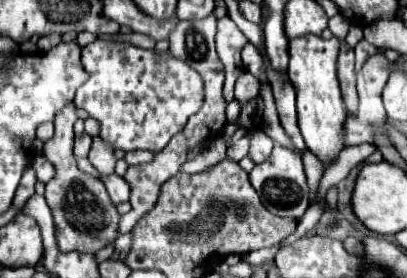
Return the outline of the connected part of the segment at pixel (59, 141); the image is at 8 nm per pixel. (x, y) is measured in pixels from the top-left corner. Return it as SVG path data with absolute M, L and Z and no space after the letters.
M67 103L55 115L55 137L43 145L43 155L55 167L55 177L45 187L45 199L55 219L57 243L61 251L95 251L97 253L99 249L103 249L115 239L119 213L111 205L103 181L87 173L81 173L77 169L75 157L73 157L73 125L77 119L79 115L73 103Z

